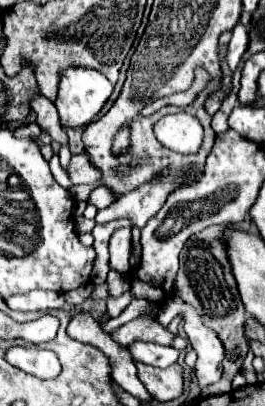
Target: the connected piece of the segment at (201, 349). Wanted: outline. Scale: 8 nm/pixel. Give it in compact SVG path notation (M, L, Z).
M170 297L166 301L166 305L158 311L158 321L168 325L172 321L172 315L184 317L184 329L198 355L196 365L194 365L194 375L198 379L198 387L204 389L204 387L216 383L222 373L220 361L224 359L220 339L214 335L214 331L210 331L208 327L202 325L200 315L194 311L194 307L190 307L188 303L184 303L178 297Z

